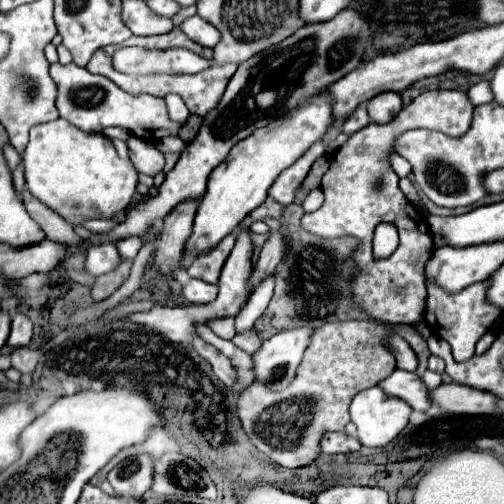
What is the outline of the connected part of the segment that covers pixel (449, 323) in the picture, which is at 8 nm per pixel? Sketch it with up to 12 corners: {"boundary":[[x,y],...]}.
{"boundary":[[488,280],[448,294],[428,286],[424,320],[452,346],[474,354],[502,314],[486,302]]}

